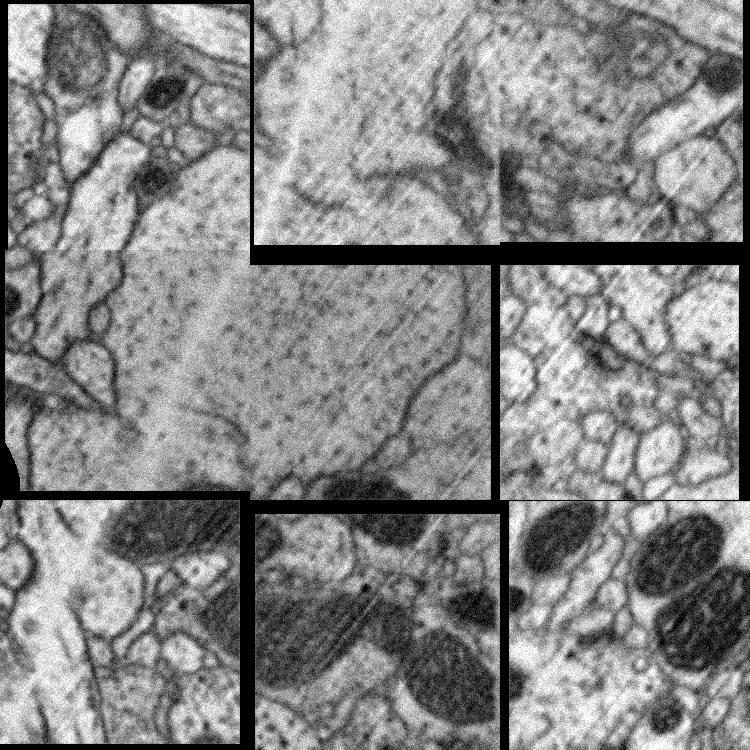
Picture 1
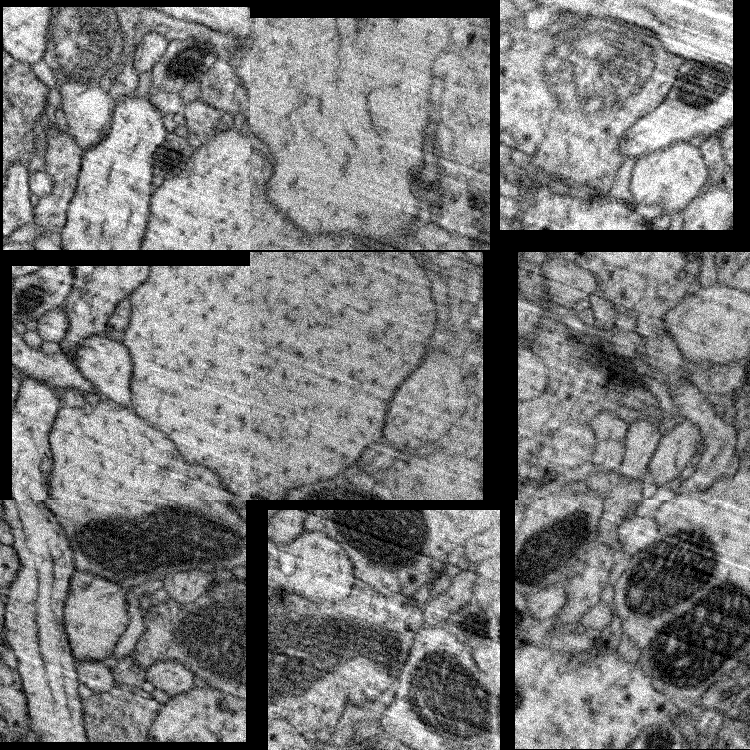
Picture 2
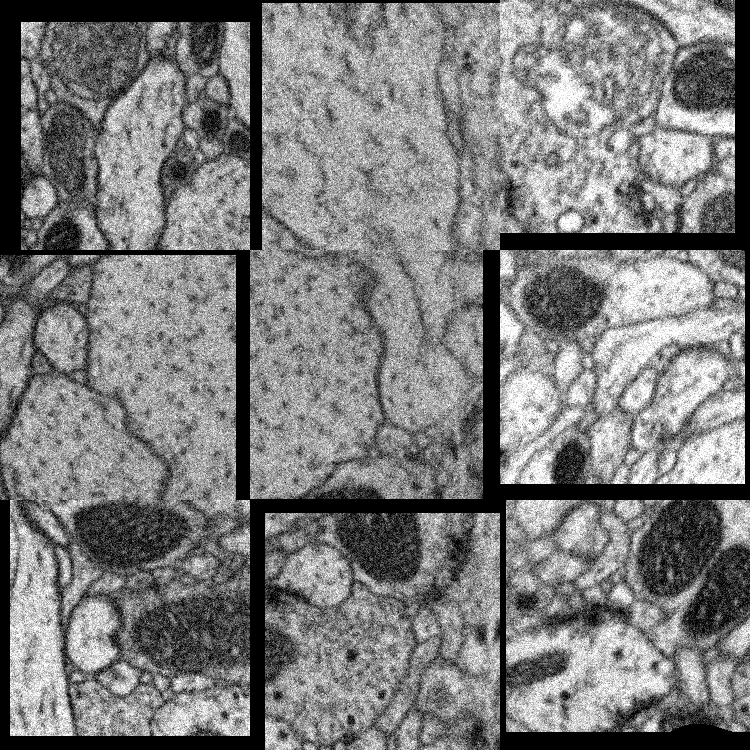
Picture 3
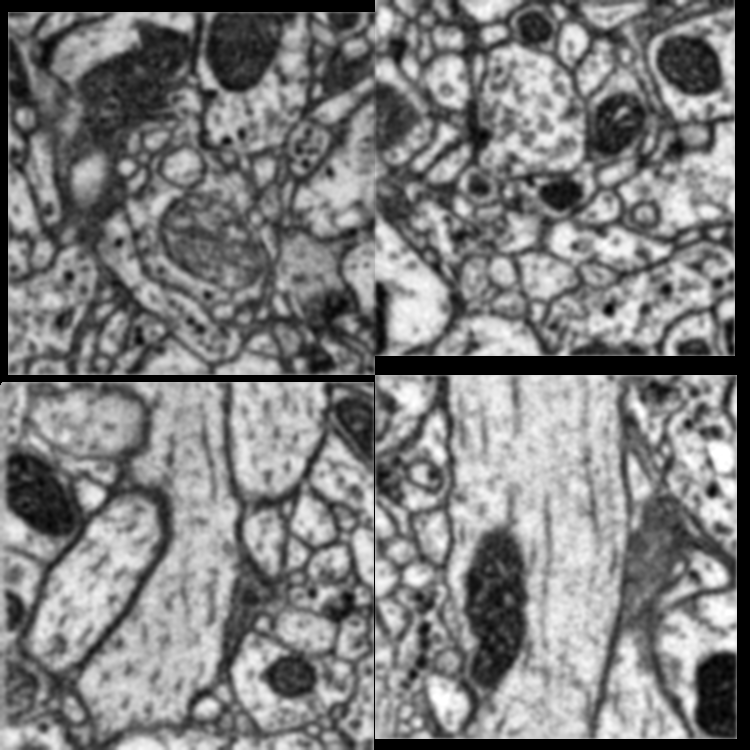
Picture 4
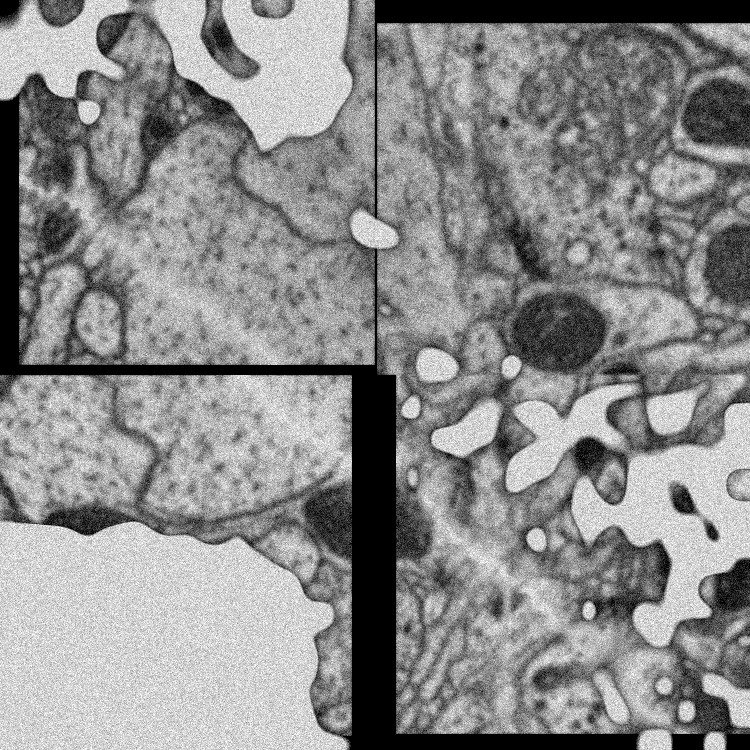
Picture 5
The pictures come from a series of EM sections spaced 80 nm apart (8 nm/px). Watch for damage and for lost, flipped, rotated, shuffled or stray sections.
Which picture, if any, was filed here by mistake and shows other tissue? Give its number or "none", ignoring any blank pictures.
4

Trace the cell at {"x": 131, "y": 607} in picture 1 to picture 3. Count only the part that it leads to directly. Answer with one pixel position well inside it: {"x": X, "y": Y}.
{"x": 91, "y": 642}

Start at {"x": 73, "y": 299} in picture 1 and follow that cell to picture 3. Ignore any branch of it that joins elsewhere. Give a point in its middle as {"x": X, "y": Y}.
{"x": 139, "y": 133}

